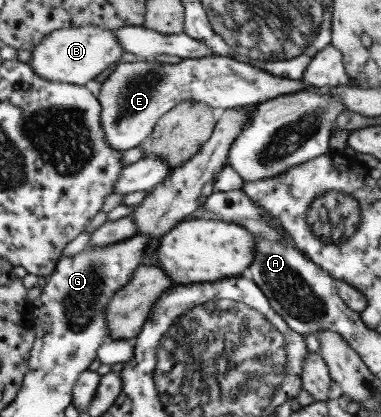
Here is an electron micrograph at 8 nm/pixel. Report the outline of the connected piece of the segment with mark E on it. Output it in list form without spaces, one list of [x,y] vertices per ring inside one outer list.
[[[206,55],[196,59],[180,59],[176,64],[170,63],[151,63],[144,61],[141,57],[134,62],[118,63],[116,67],[100,82],[98,95],[100,112],[99,121],[104,133],[105,145],[114,151],[126,151],[137,147],[152,132],[154,124],[158,118],[172,106],[180,101],[200,101],[210,107],[222,107],[222,109],[237,108],[240,106],[262,103],[278,95],[286,93],[296,93],[304,89],[314,89],[314,93],[324,93],[324,88],[312,87],[304,84],[301,80],[279,78],[270,75],[266,71],[258,69],[255,65],[236,61],[220,55]]]

